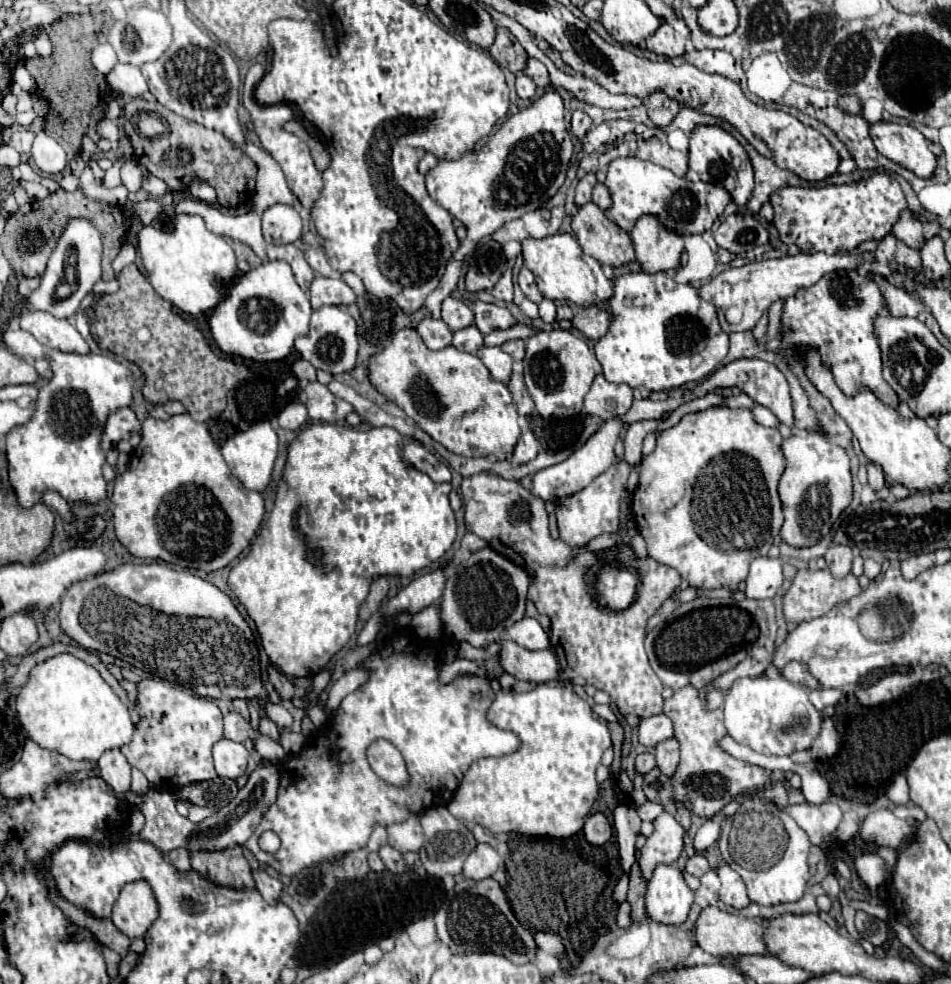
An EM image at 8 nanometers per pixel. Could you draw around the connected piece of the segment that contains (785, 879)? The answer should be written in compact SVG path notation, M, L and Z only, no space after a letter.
M751 801L747 809L733 815L733 827L729 833L729 853L733 859L731 867L743 877L751 901L759 905L775 905L803 897L809 879L809 845L807 833L791 815L763 801Z

